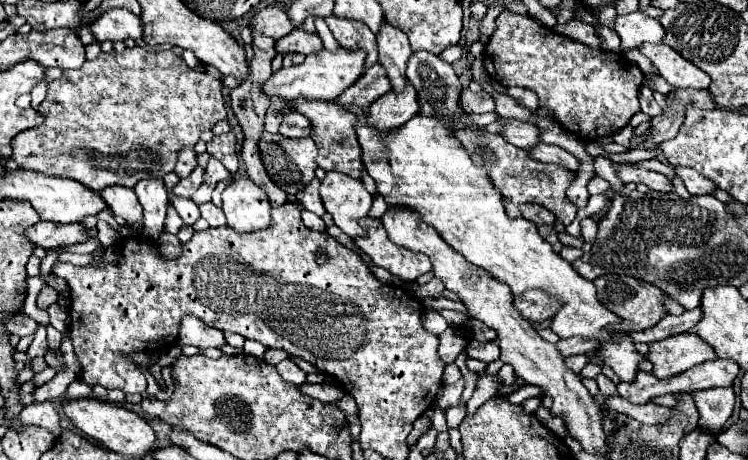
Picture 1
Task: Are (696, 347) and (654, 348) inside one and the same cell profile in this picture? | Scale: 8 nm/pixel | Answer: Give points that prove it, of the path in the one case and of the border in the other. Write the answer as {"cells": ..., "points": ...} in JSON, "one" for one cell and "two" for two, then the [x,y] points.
{"cells":"one","points":[[661,346]]}

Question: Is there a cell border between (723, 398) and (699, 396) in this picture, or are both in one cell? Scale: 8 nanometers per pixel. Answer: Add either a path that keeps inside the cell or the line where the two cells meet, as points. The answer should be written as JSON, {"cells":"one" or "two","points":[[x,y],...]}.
{"cells":"one","points":[[711,396]]}

